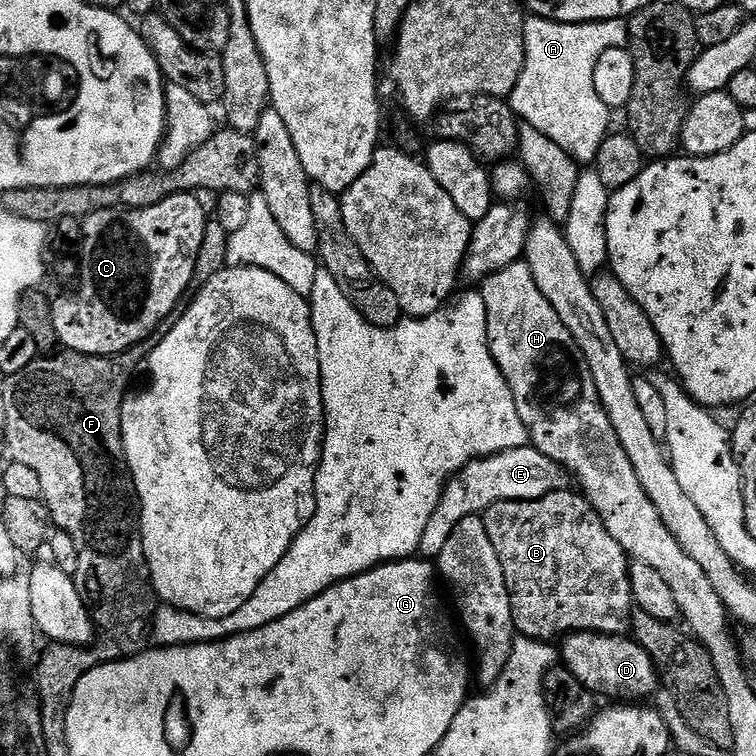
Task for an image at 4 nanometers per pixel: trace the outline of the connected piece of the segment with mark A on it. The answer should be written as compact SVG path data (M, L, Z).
M529 15L524 21L524 65L510 97L512 111L523 123L556 142L581 165L595 161L605 136L609 135L610 109L594 90L594 66L611 48L628 43L624 20L595 20L589 24L559 24Z

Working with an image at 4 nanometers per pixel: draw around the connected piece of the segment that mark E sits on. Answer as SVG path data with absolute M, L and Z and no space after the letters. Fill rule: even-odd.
M525 446L499 452L493 456L483 456L472 460L455 476L446 481L440 501L430 514L426 528L422 530L419 555L424 558L435 558L442 554L446 538L462 518L483 514L494 502L503 500L533 500L542 498L551 492L567 492L570 488L570 477L566 469L554 458L546 458L538 449Z

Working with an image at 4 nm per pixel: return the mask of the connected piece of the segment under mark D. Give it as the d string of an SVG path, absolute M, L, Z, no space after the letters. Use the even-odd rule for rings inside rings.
M574 632L565 635L562 640L564 644L564 652L562 648L562 664L563 667L574 674L574 678L578 678L578 682L582 682L597 697L617 696L620 702L640 702L643 696L651 697L658 688L656 676L658 680L658 669L656 663L650 658L650 654L646 654L646 650L642 650L642 646L627 635L622 636L603 636L601 632Z

